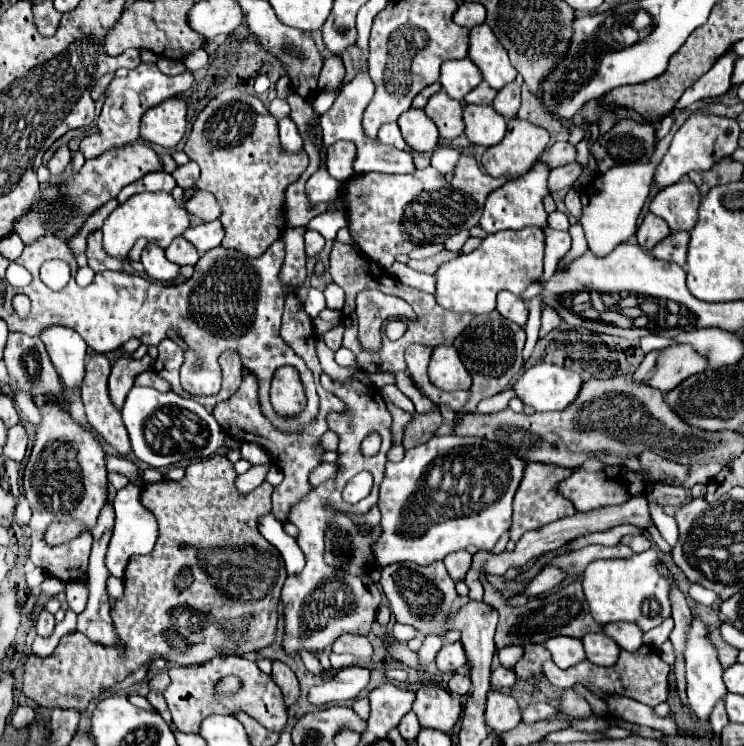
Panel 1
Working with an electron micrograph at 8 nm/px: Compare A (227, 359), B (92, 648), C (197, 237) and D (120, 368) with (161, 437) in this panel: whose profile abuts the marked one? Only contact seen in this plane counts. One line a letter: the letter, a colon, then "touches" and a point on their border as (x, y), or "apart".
A: touches (203, 405)
B: touches (206, 457)
C: apart
D: touches (125, 397)

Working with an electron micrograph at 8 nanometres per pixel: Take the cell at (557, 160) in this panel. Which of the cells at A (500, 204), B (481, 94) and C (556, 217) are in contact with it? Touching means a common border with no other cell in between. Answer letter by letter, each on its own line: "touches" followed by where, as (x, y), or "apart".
A: touches (544, 164)
B: apart
C: apart

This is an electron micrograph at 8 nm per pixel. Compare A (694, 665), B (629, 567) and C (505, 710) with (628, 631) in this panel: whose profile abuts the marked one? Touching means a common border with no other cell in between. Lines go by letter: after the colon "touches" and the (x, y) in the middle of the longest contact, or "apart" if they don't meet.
A: apart
B: touches (626, 621)
C: apart

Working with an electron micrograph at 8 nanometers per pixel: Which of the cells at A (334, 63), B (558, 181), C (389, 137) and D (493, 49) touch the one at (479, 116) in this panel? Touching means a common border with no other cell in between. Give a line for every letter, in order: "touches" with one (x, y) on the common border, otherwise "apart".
A: apart
B: apart
C: apart
D: apart

